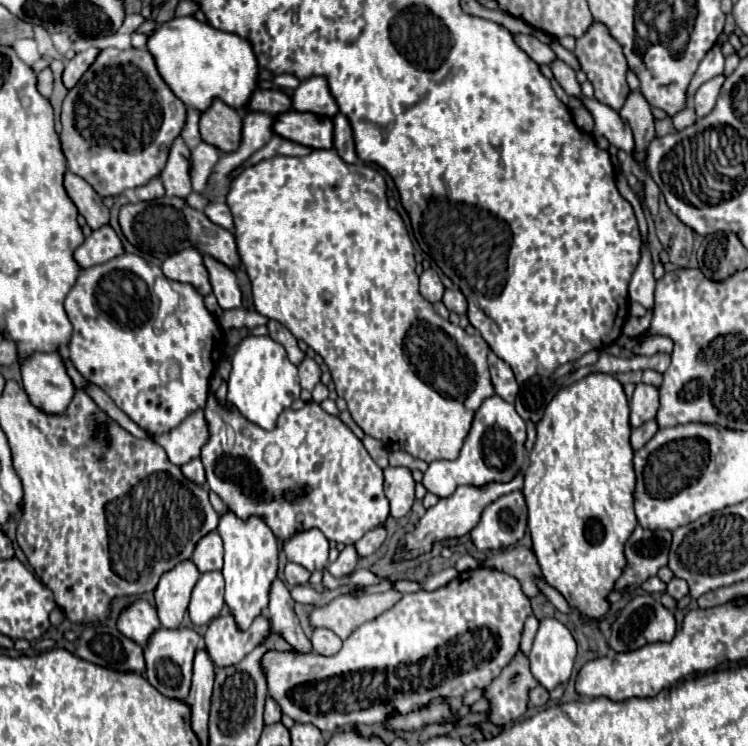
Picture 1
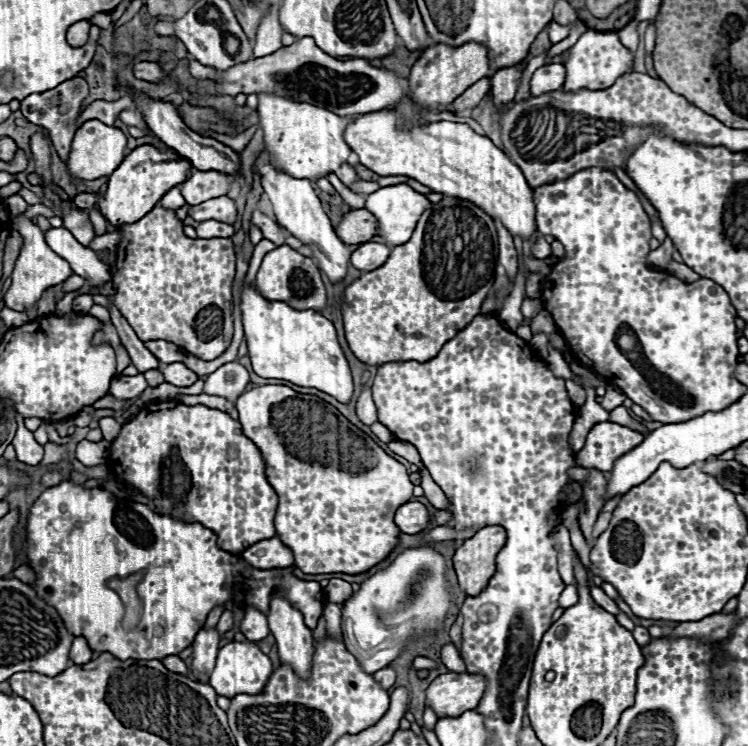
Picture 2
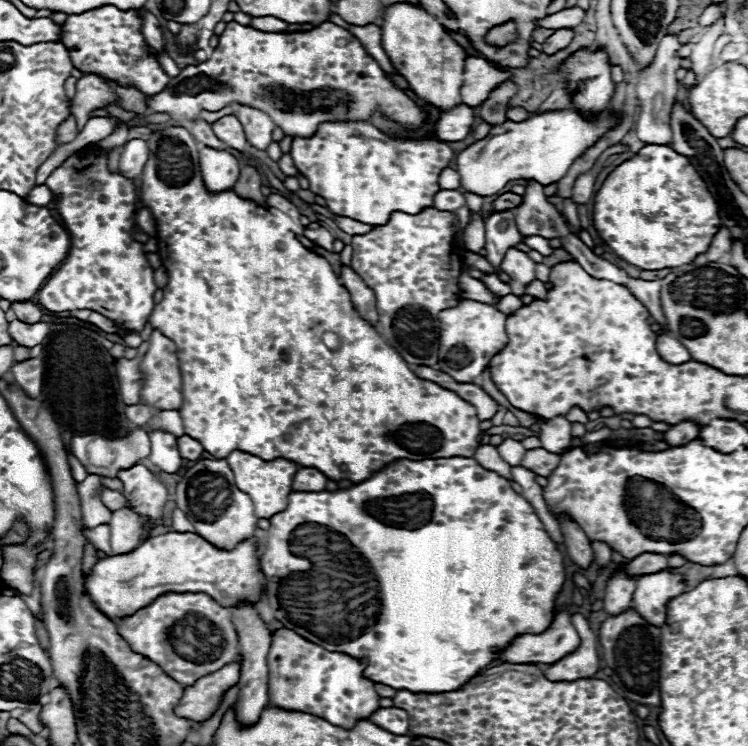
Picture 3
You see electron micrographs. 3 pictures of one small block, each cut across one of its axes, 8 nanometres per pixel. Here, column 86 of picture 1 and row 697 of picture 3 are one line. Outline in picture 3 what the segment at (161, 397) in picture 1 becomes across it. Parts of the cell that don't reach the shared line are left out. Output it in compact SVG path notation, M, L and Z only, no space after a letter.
M280 628L272 638L272 646L268 652L268 700L270 706L278 706L290 712L306 712L328 720L334 726L342 726L346 730L354 728L358 720L368 720L380 708L380 696L374 690L374 682L364 678L366 662L352 658L342 652L328 652L306 638L300 638L294 630Z

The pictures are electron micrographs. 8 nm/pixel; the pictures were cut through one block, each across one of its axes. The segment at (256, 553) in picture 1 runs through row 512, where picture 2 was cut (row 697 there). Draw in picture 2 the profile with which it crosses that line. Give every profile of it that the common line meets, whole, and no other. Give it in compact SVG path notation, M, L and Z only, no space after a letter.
M230 642L224 648L220 648L214 672L210 676L210 686L216 690L218 696L234 698L238 694L250 694L256 696L264 690L268 678L272 674L272 662L270 658L260 652L260 648L252 642Z

